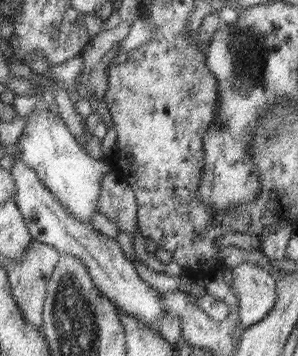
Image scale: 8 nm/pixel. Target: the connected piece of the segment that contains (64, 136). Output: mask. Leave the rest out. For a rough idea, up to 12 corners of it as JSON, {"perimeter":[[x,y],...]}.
{"perimeter":[[32,111],[21,159],[91,224],[110,159],[90,158],[62,117]]}

